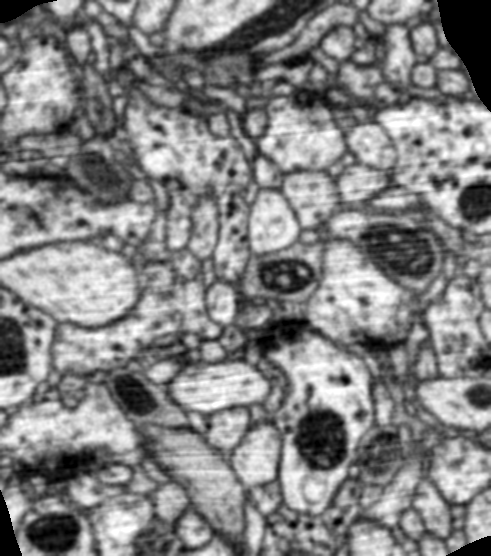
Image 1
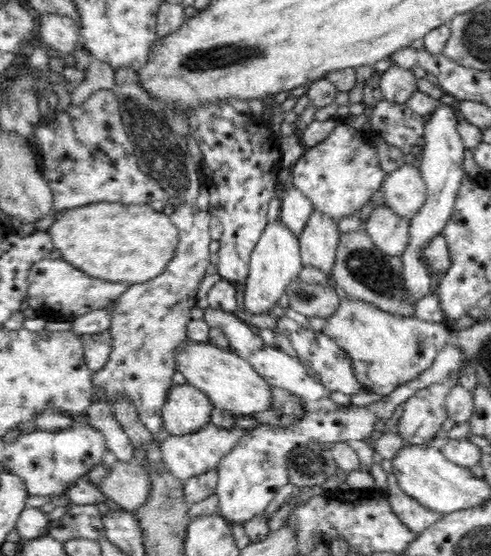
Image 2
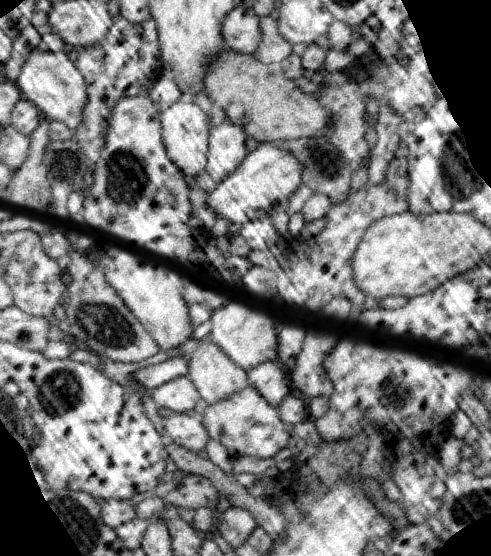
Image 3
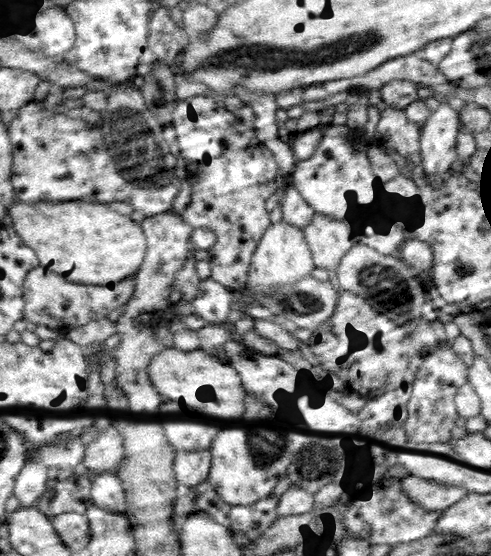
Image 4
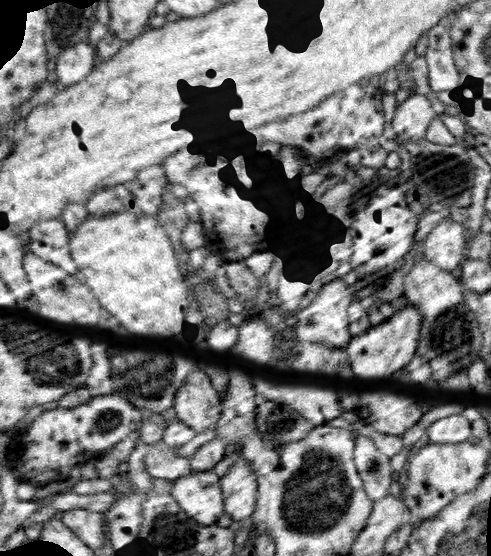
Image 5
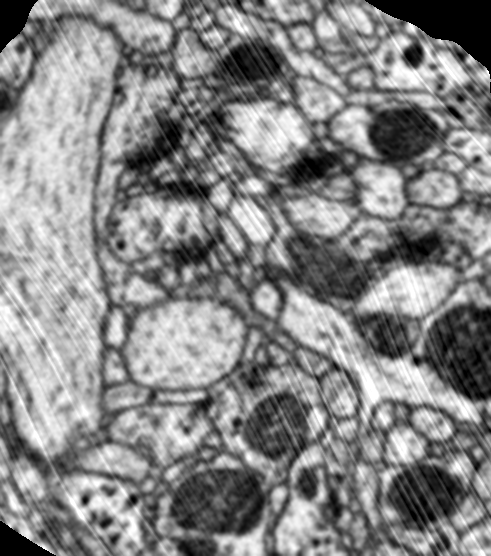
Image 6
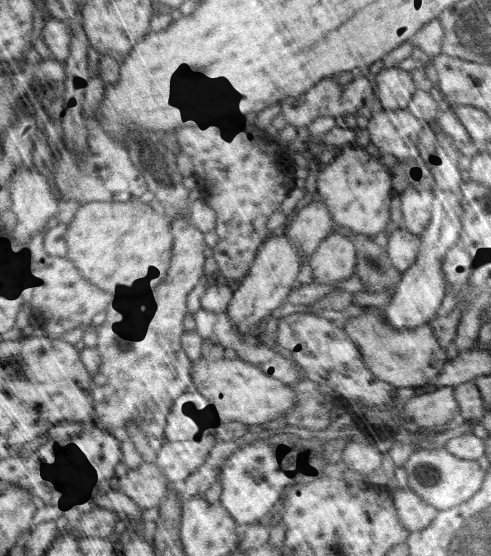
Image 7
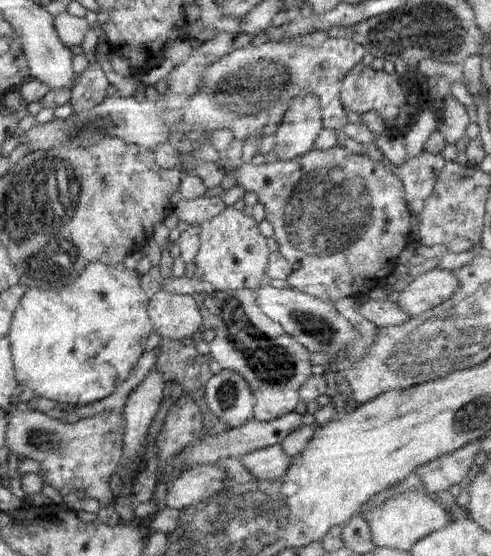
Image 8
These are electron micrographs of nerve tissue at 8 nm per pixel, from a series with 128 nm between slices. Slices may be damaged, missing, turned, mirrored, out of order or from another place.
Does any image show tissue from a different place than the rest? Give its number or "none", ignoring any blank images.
8

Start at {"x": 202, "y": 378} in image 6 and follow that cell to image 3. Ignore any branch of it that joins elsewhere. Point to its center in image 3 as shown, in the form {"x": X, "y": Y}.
{"x": 413, "y": 257}

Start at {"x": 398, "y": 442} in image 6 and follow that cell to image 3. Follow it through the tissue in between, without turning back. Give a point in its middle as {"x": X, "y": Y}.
{"x": 83, "y": 23}

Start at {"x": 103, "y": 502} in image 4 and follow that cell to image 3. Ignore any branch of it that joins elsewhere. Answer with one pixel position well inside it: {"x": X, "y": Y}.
{"x": 238, "y": 29}

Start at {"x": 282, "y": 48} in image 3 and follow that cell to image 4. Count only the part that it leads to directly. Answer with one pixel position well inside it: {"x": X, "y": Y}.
{"x": 106, "y": 454}

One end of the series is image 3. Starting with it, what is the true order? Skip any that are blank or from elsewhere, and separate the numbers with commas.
3, 1, 4, 2, 7, 5, 6

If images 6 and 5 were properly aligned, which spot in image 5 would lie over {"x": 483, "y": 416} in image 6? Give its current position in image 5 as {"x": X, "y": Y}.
{"x": 269, "y": 535}

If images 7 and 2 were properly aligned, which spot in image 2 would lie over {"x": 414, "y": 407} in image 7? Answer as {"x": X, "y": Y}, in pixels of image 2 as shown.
{"x": 405, "y": 411}

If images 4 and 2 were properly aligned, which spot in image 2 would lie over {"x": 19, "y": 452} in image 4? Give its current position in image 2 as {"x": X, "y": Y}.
{"x": 20, "y": 480}

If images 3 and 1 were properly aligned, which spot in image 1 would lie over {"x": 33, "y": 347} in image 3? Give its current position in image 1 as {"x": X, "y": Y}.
{"x": 487, "y": 258}

